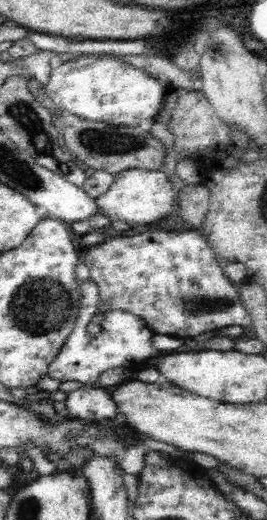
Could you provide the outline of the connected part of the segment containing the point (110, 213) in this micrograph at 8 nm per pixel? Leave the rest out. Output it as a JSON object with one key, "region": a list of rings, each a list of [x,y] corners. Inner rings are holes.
{"region":[[[131,168],[115,175],[107,192],[96,198],[96,203],[111,222],[120,221],[123,225],[147,225],[161,218],[171,218],[173,203],[177,194],[173,191],[169,177],[163,171]]]}

